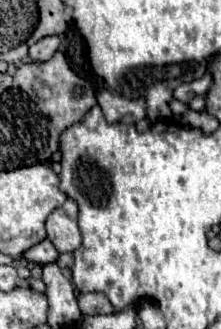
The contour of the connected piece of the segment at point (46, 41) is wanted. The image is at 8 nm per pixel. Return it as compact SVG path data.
M44 37L40 39L36 45L32 45L28 49L28 55L34 59L34 61L48 61L60 47L60 37Z

